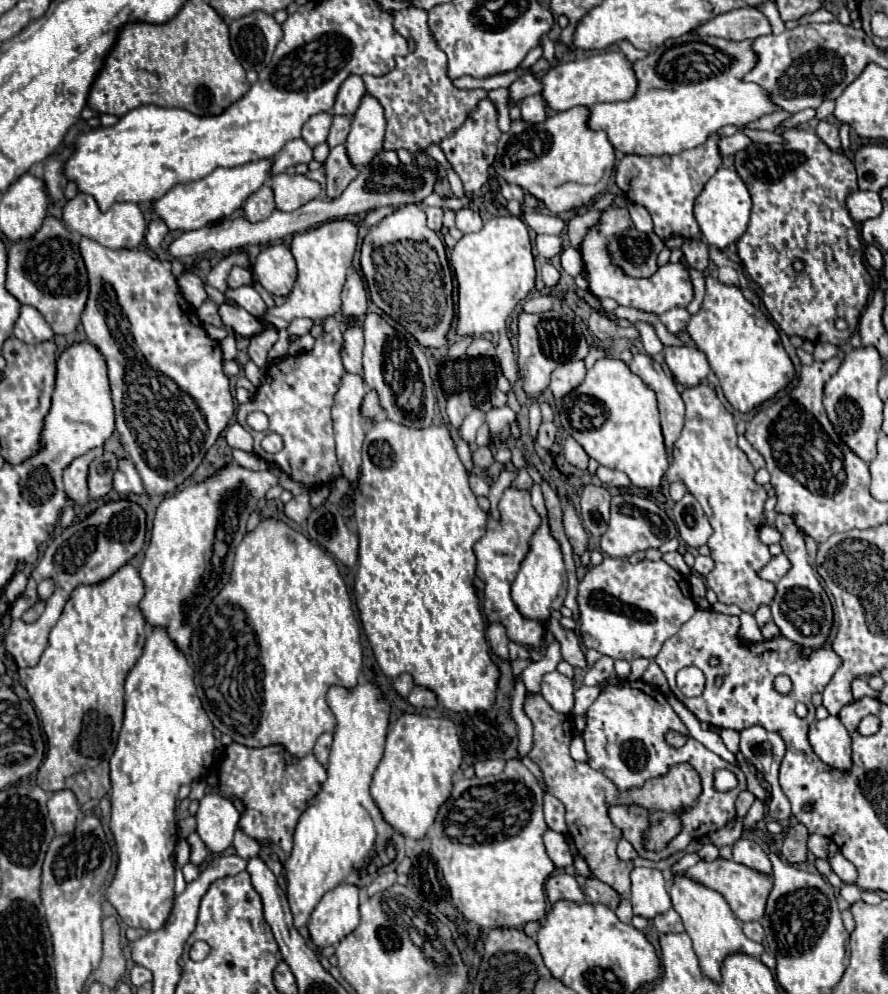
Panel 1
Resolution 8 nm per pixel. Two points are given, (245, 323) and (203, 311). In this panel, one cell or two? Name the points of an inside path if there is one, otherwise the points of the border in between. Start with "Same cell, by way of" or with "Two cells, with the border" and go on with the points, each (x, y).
Two cells, with the border (224, 328), (222, 319), (218, 314), (218, 308), (220, 307), (220, 304), (223, 304), (225, 301)

